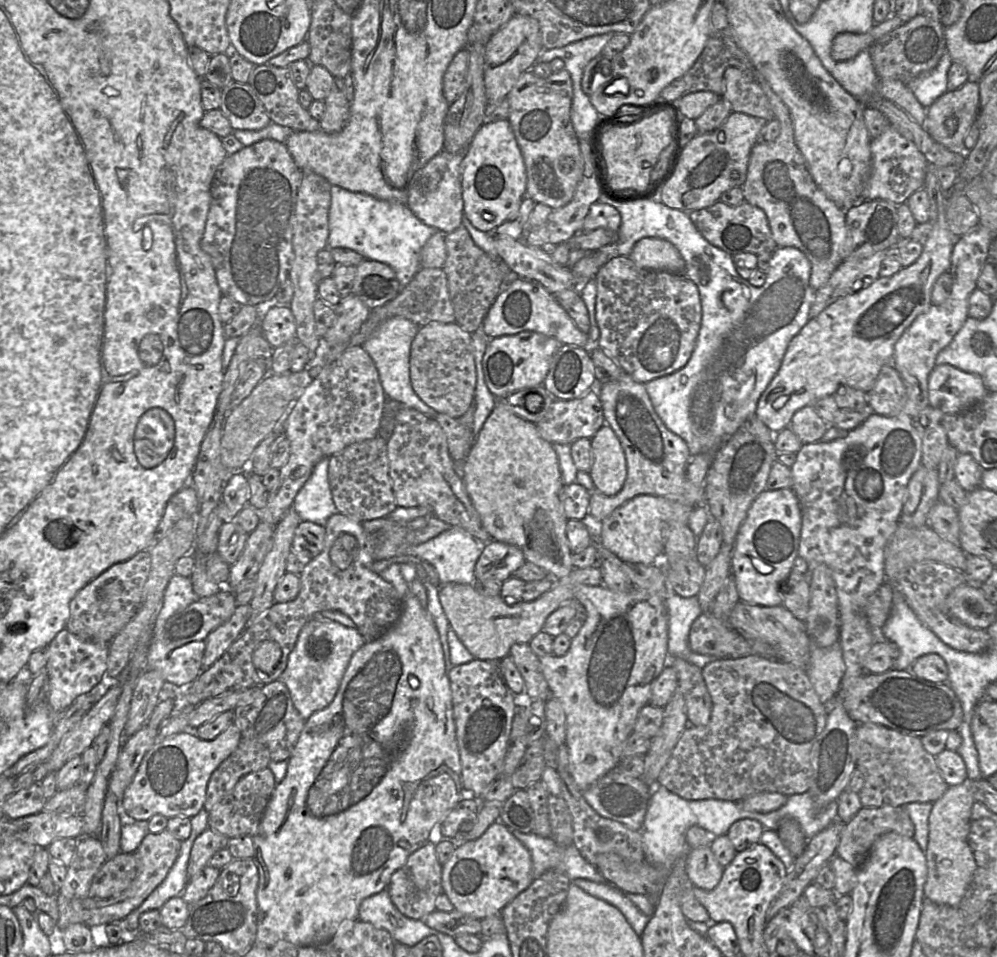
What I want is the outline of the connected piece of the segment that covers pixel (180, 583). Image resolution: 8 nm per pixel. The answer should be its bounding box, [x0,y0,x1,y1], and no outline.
[154,574,199,627]

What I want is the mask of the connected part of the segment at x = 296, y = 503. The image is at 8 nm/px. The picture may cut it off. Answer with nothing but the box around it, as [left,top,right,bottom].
[291,458,338,526]

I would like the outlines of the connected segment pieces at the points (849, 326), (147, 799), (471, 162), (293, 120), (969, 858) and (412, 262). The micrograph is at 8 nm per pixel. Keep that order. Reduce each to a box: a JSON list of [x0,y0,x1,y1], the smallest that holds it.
[[755,164,959,434],[121,722,242,823],[461,119,527,235],[247,65,320,132],[924,784,976,907],[327,185,437,288]]

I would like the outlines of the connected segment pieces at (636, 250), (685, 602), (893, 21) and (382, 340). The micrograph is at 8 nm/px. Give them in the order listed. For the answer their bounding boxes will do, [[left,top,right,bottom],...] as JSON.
[[629,237,685,274],[665,593,714,668],[831,15,904,62],[362,317,438,418]]

